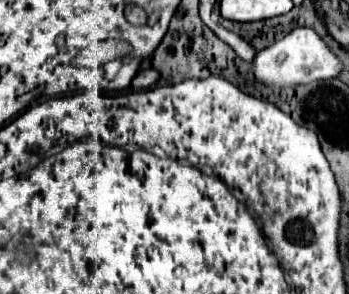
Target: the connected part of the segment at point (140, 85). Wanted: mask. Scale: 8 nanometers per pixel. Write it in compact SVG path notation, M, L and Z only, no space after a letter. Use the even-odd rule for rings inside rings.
M153 68L141 70L141 72L133 78L131 86L133 86L135 90L145 90L145 88L151 88L151 86L157 82L157 78L159 78L159 72L157 72L157 70L153 70Z

